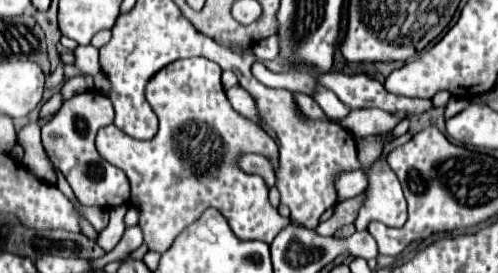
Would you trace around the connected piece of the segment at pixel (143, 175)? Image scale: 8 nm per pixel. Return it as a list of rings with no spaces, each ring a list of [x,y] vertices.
[[[203,57],[175,61],[175,65],[167,65],[153,75],[145,97],[159,117],[159,131],[153,139],[133,139],[114,124],[97,133],[99,155],[127,173],[131,183],[129,203],[139,209],[137,225],[143,231],[143,243],[151,251],[165,253],[185,225],[197,221],[209,207],[215,207],[227,219],[241,241],[271,243],[289,225],[289,219],[271,207],[265,181],[239,169],[237,157],[254,153],[277,159],[278,145],[261,127],[229,105],[221,85],[221,67]]]

